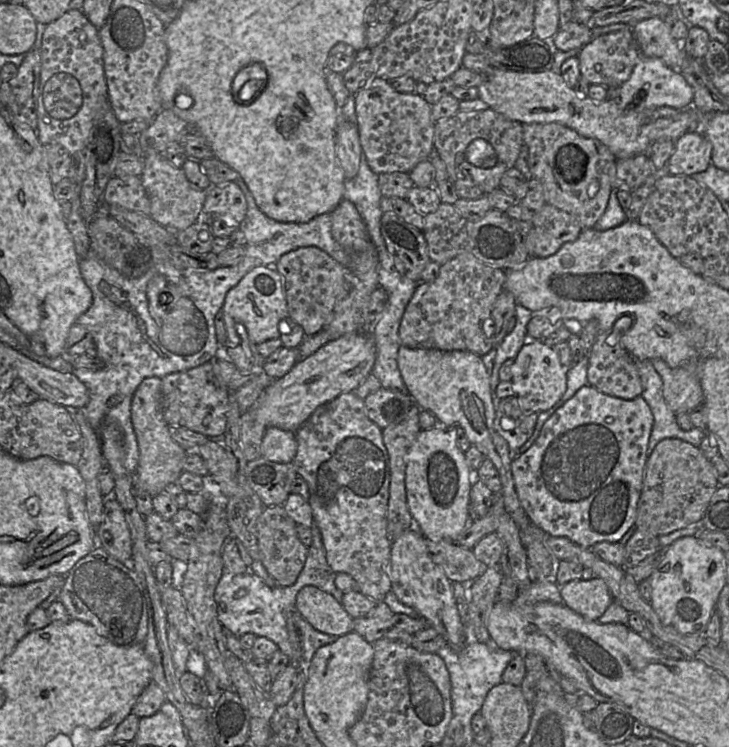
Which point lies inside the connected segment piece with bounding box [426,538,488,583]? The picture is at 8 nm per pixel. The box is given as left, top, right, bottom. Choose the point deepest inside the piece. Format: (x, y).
(459, 564)

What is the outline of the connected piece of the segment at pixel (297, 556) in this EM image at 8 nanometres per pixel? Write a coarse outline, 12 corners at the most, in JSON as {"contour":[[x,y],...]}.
{"contour":[[283,505],[256,523],[260,560],[276,585],[292,585],[308,548]]}

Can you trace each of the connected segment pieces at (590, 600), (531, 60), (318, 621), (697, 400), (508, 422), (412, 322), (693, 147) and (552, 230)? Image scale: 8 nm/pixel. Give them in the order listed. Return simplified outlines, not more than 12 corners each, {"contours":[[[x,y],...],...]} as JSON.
{"contours":[[[572,580],[563,602],[597,620],[614,600],[605,581]],[[469,33],[465,51],[490,67],[515,72],[552,69],[556,49],[530,37],[505,48]],[[314,586],[296,596],[296,610],[315,629],[342,636],[353,618]],[[651,360],[674,412],[701,406],[703,391],[694,367],[671,368]],[[517,396],[500,399],[494,428],[515,454],[538,413]],[[470,253],[418,282],[401,345],[494,347],[506,270]],[[702,131],[677,140],[666,171],[692,176],[712,160],[712,144]],[[546,204],[523,239],[544,258],[579,237],[571,214]]]}

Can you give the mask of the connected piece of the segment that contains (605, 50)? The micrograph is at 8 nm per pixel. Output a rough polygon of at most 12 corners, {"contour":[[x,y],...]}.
{"contour":[[632,28],[601,35],[578,53],[580,73],[609,90],[642,54]]}

